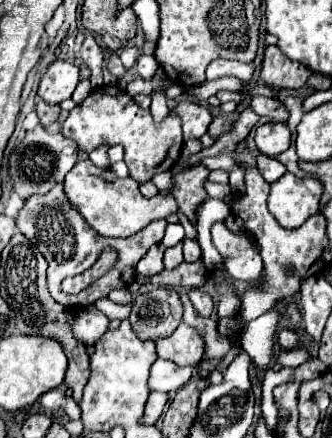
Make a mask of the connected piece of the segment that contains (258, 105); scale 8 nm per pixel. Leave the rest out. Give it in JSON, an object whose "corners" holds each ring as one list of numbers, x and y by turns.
{"corners":[[252,96,248,104,256,114,260,116,270,116,272,120,286,122,288,120,288,110,274,98,262,98,262,96]]}

